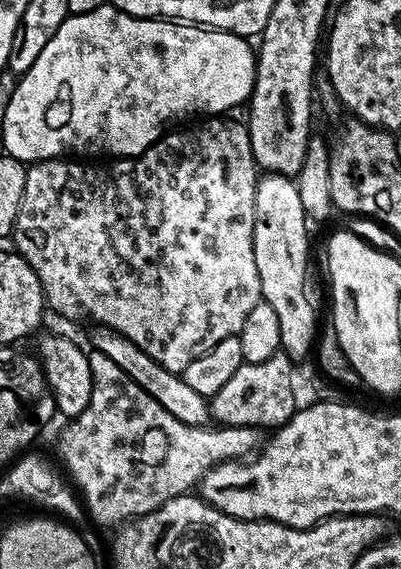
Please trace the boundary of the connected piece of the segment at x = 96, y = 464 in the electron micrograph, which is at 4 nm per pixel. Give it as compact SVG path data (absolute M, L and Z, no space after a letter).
M91 350L87 355L93 376L93 396L89 408L81 416L70 419L67 427L59 434L59 458L62 469L69 475L90 521L99 526L122 527L136 518L145 516L161 504L173 500L179 494L194 491L211 467L222 462L246 459L260 449L260 431L253 426L224 426L211 430L207 426L186 426L165 412L145 388L141 388L132 378L125 376L109 356Z

